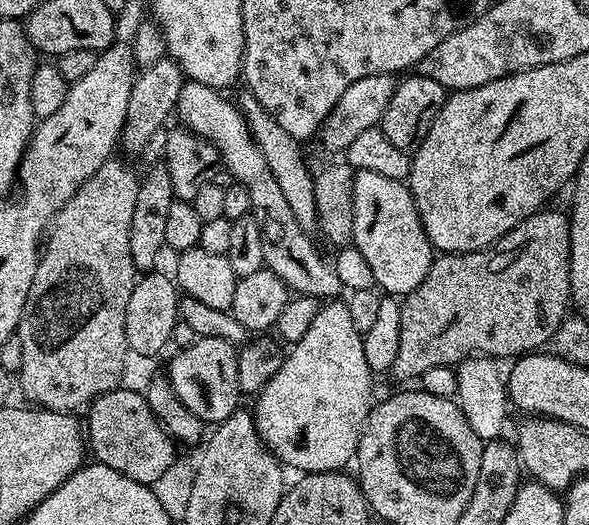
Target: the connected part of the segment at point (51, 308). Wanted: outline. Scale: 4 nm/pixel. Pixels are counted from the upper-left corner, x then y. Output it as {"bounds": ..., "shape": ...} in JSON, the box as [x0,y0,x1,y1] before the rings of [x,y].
{"bounds":[17,157,140,413],"shape":[[[119,157],[109,158],[53,217],[17,332],[21,349],[25,349],[17,387],[20,392],[23,390],[25,398],[32,399],[27,401],[36,408],[75,413],[78,407],[86,408],[98,395],[114,391],[124,382],[123,370],[129,356],[125,308],[137,278],[137,268],[129,253],[129,229],[133,225],[139,181],[140,176],[129,164],[122,163]]]}

